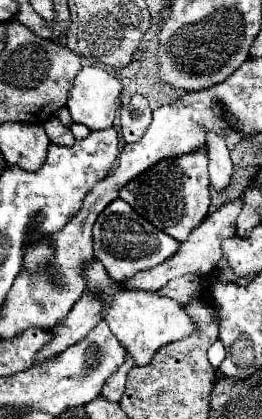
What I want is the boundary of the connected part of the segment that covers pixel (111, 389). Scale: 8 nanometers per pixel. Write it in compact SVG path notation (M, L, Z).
M127 358L125 360L125 364L123 366L119 366L119 370L105 382L105 386L103 386L103 396L105 398L109 398L109 400L113 400L113 402L119 402L119 398L123 396L123 392L125 392L125 378L127 378L127 372L129 372L129 368L133 368L135 364L133 364L133 358Z

